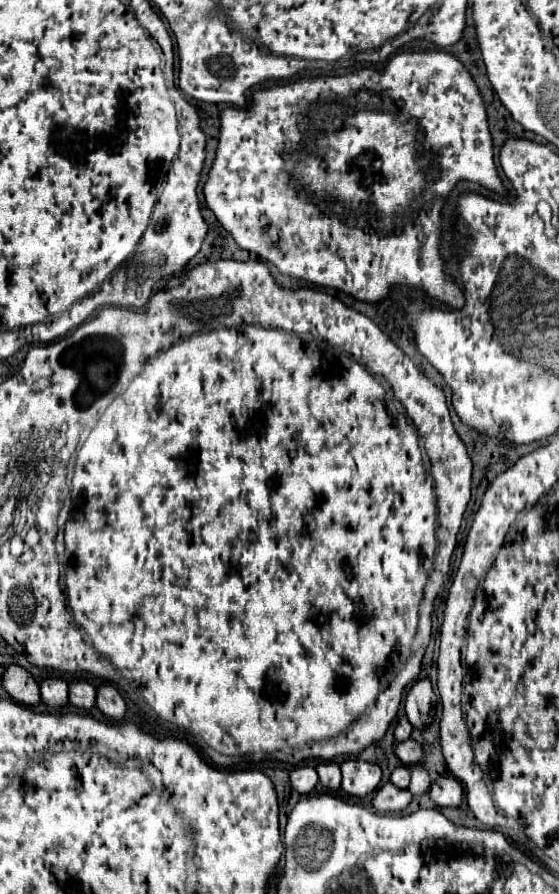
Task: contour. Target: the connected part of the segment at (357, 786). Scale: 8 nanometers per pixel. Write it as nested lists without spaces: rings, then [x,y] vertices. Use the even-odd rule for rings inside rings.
[[[349,758],[341,764],[343,784],[341,788],[357,798],[365,798],[375,792],[381,780],[381,768],[373,762],[365,762],[361,758]]]

